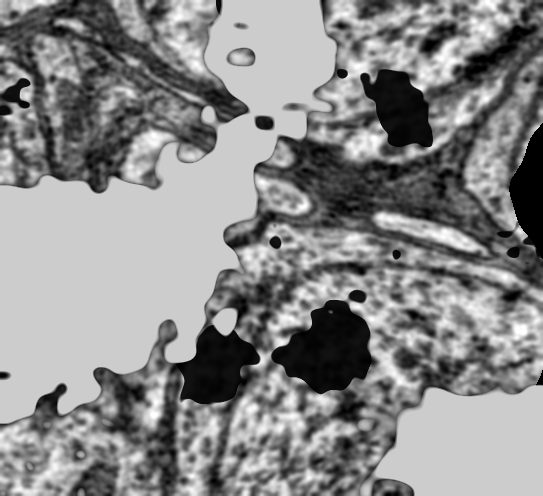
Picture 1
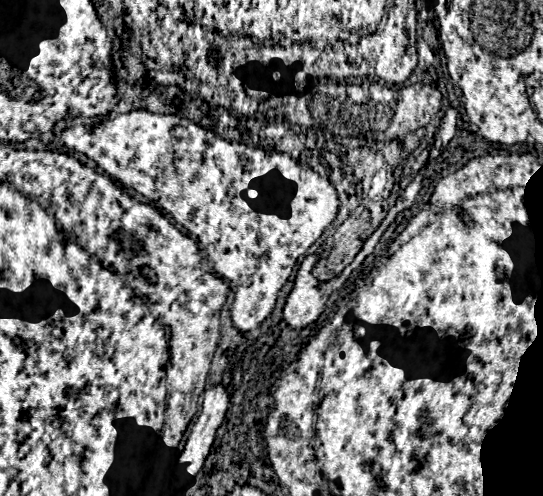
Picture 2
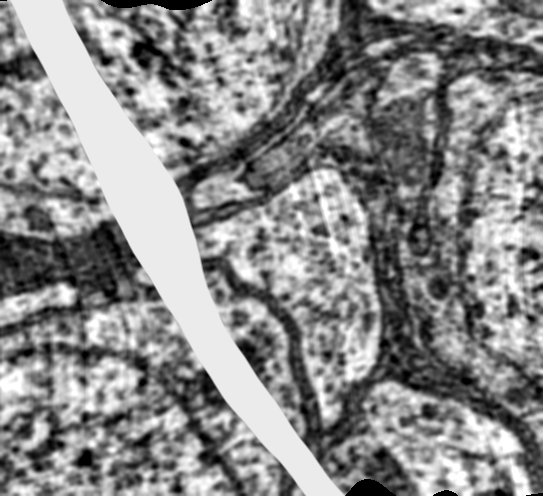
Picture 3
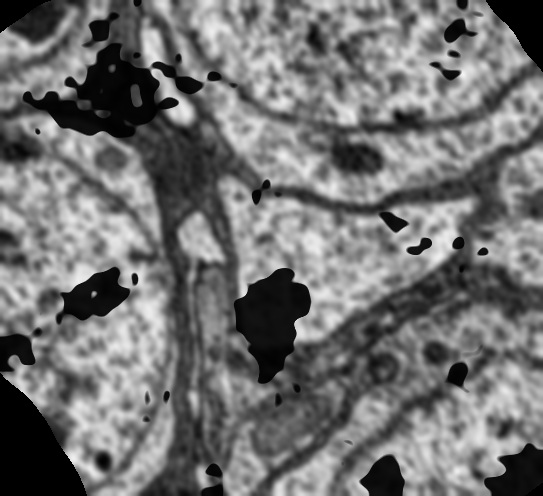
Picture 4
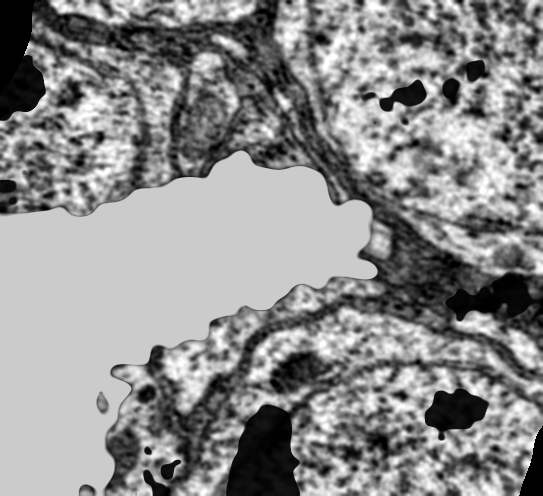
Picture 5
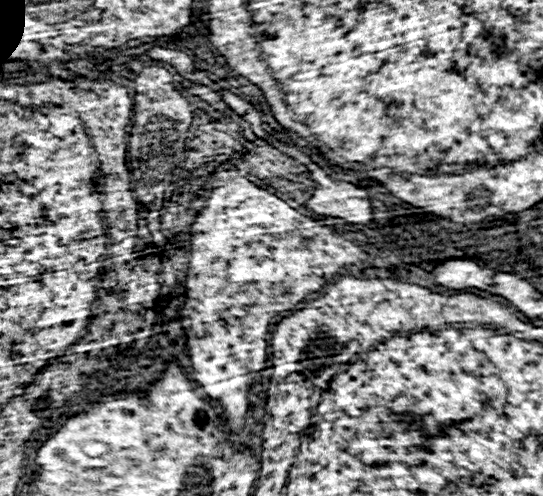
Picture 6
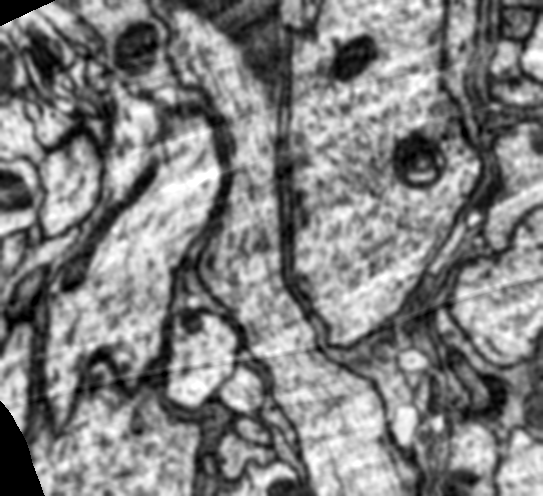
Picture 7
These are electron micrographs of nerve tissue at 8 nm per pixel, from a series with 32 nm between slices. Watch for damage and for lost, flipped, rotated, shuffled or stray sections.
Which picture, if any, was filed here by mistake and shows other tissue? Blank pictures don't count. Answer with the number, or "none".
7

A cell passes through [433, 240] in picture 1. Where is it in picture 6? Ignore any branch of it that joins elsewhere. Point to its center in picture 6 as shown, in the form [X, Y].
[451, 273]

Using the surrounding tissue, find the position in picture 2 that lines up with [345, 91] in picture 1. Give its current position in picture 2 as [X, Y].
[350, 387]

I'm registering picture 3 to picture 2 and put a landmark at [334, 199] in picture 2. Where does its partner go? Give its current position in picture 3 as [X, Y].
[327, 168]

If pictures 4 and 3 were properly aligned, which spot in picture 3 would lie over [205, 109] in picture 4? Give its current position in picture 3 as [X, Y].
[81, 311]

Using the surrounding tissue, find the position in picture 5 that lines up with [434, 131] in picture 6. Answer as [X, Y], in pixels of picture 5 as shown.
[471, 187]

